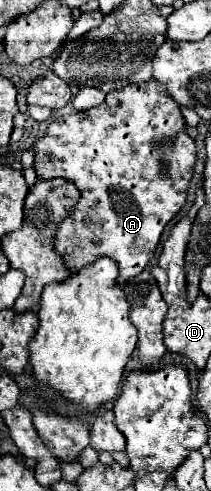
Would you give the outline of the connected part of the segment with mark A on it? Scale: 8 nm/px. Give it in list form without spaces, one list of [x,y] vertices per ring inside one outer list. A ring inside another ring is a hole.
[[[157,80],[113,90],[107,94],[105,102],[95,108],[53,120],[47,128],[47,134],[39,138],[31,150],[35,154],[33,168],[39,180],[61,176],[73,182],[81,194],[79,202],[61,220],[55,232],[55,250],[63,258],[65,268],[75,274],[81,268],[93,264],[97,258],[107,256],[119,266],[119,284],[141,274],[155,254],[163,228],[185,206],[189,180],[193,178],[195,168],[195,142],[187,134],[181,106],[167,96],[167,90]],[[169,138],[173,138],[171,148],[155,146],[155,142],[165,142]]]

